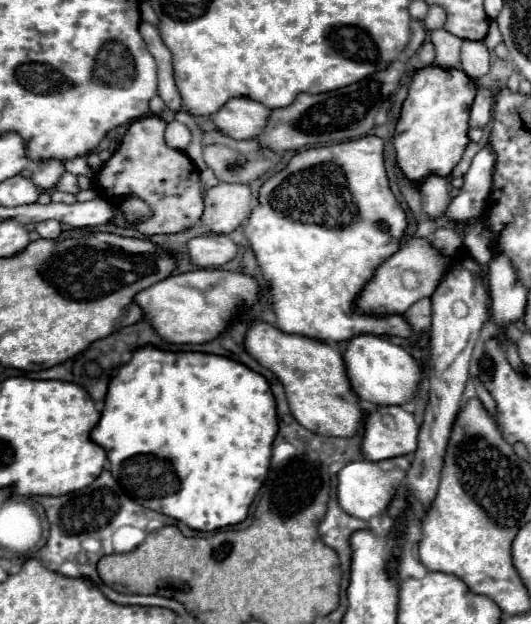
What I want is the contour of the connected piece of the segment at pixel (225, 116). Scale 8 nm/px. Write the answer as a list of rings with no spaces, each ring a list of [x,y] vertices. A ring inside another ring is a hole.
[[[238,97],[230,99],[216,115],[212,115],[212,121],[222,133],[234,139],[256,139],[258,131],[266,127],[266,115],[270,115],[266,105]]]

